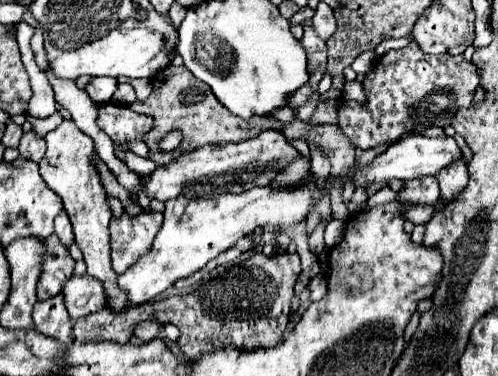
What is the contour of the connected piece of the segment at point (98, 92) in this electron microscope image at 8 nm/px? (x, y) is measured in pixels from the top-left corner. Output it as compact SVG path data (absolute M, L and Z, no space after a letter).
M94 77L88 85L86 85L86 93L92 97L94 103L102 105L108 103L112 99L112 95L118 89L118 81L112 77Z

